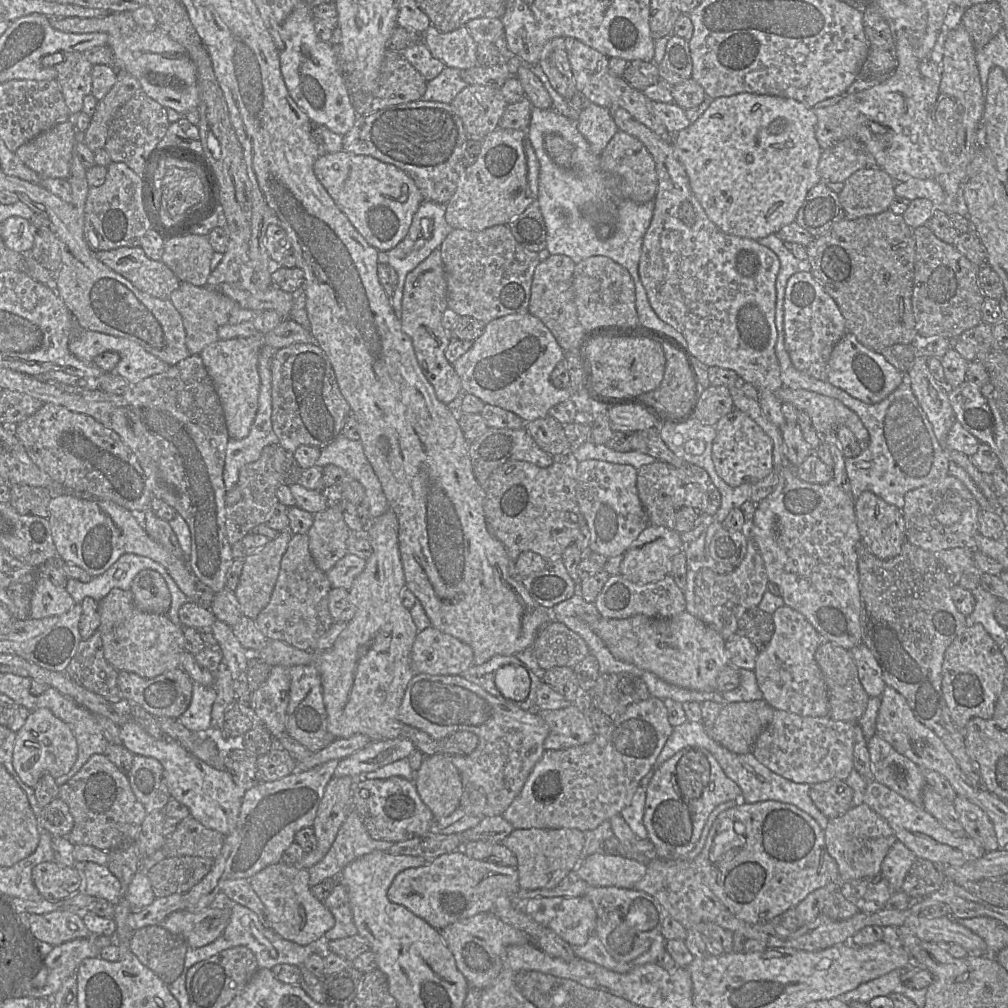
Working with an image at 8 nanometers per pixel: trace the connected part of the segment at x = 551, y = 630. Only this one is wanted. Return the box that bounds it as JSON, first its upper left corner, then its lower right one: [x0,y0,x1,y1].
[532,621,590,671]

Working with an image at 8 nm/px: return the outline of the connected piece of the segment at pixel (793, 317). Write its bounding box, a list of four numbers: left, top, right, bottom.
[784,269,847,381]

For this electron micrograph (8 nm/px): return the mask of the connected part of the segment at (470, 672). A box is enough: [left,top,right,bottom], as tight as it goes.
[461,655,520,699]

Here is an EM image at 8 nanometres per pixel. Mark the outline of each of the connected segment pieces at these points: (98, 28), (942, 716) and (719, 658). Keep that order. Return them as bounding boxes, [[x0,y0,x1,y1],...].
[[48,12,199,116],[857,540,982,785],[586,611,730,692]]

